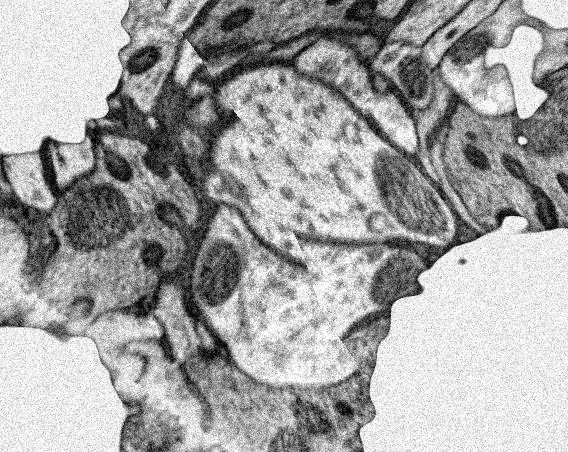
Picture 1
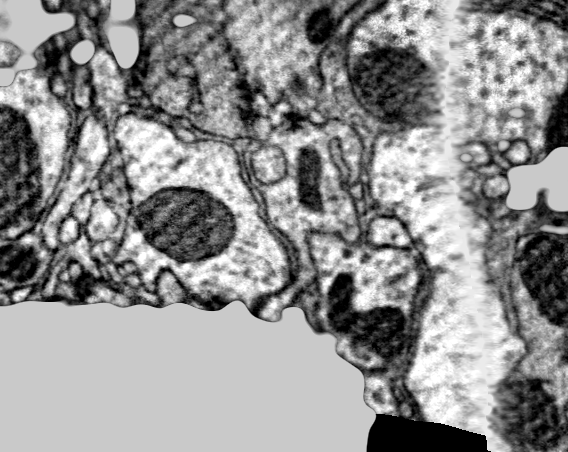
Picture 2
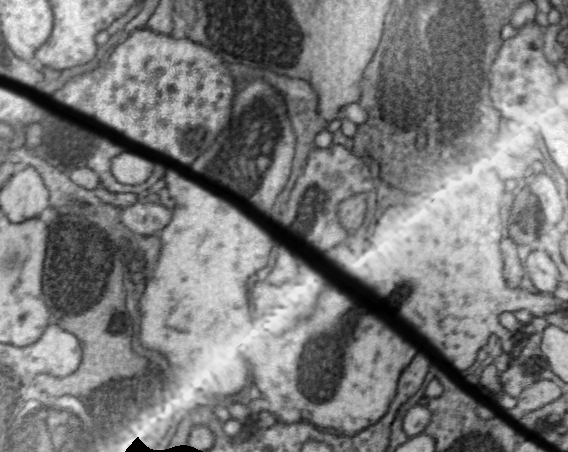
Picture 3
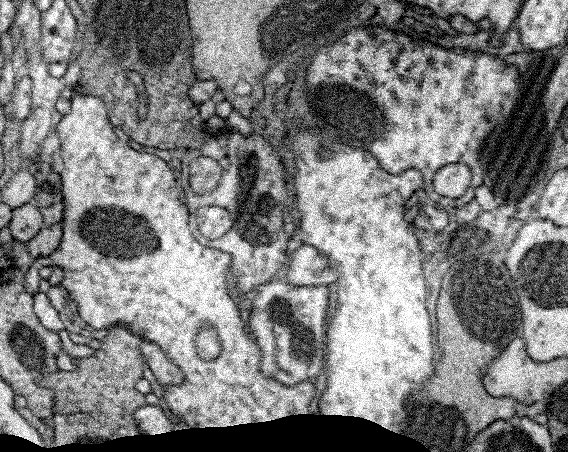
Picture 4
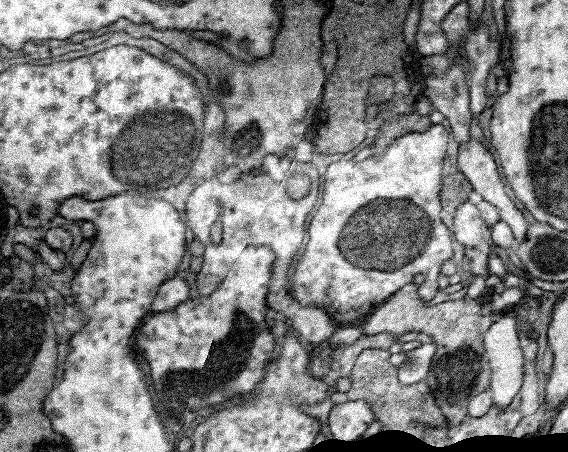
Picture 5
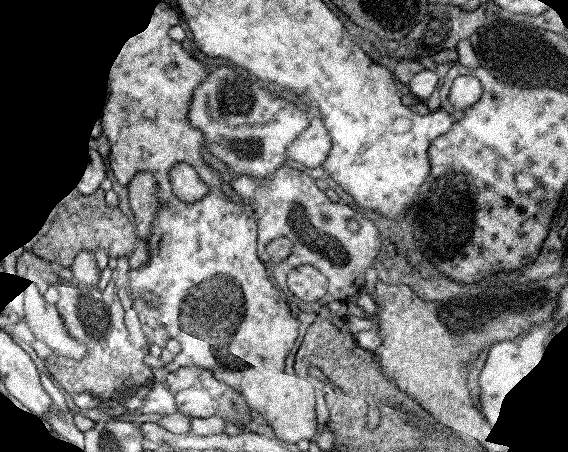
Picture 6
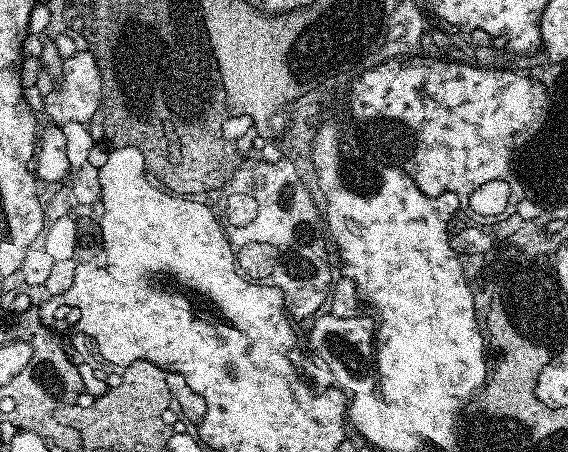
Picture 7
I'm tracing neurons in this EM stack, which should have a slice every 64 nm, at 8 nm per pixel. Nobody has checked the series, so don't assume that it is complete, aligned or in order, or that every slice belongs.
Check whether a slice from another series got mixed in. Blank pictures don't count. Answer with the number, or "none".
1

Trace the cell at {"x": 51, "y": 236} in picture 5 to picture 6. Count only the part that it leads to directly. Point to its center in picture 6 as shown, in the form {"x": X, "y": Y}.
{"x": 422, "y": 84}

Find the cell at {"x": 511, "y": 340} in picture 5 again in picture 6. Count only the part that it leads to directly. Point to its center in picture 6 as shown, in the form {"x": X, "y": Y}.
{"x": 45, "y": 322}

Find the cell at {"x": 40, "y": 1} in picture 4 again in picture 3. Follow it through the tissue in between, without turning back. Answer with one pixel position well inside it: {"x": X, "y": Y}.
{"x": 527, "y": 13}

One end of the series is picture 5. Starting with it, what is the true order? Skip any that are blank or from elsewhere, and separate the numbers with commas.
5, 2, 6, 4, 7, 3

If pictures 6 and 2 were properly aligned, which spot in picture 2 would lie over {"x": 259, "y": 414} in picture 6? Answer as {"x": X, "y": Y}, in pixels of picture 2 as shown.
{"x": 121, "y": 162}

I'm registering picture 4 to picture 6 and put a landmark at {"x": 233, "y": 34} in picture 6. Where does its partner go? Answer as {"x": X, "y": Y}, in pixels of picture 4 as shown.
{"x": 352, "y": 393}

